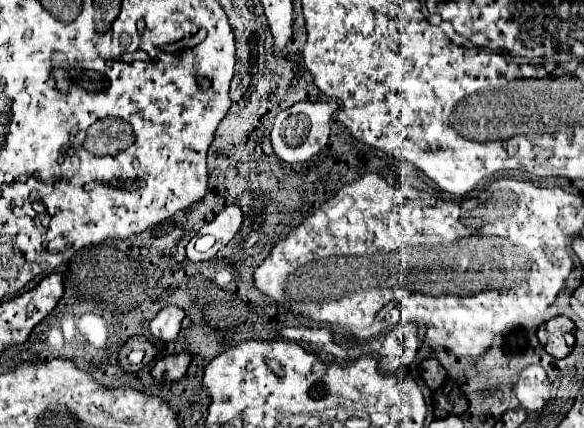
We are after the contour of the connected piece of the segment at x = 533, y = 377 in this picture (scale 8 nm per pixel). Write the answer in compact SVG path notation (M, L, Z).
M540 365L526 367L516 383L516 397L526 411L538 411L550 399L546 371Z

